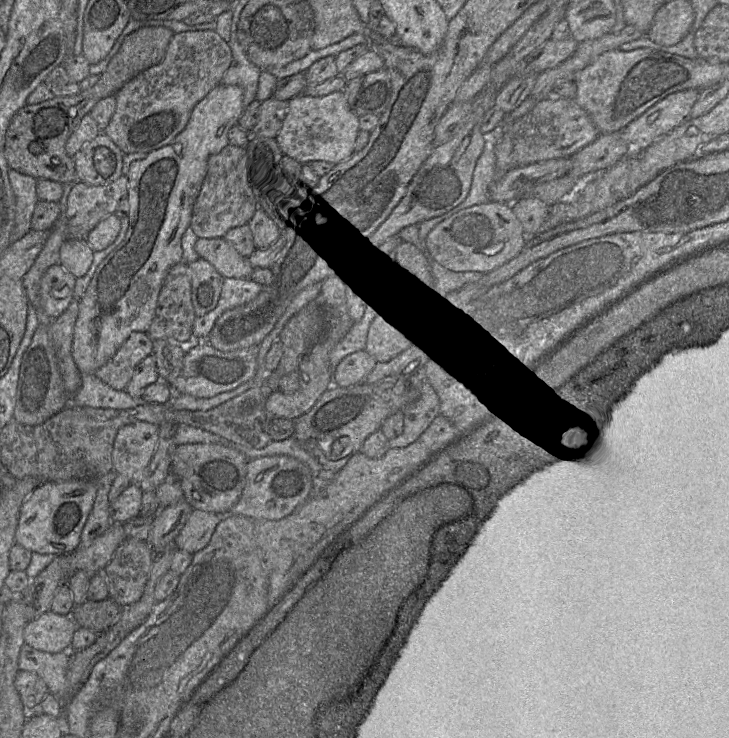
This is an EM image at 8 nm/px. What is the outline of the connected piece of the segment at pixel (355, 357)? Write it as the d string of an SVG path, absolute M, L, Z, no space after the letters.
M367 349L346 356L334 370L333 386L349 386L366 379L377 363Z

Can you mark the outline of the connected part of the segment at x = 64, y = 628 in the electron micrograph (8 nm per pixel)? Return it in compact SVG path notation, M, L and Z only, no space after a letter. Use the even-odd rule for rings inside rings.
M50 610L27 621L23 631L24 644L46 653L70 650L77 625L69 615Z

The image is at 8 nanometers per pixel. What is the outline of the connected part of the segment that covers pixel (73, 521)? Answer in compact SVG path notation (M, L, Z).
M74 479L61 482L43 482L23 502L15 542L31 552L66 555L80 545L80 535L93 507L96 495L95 481Z

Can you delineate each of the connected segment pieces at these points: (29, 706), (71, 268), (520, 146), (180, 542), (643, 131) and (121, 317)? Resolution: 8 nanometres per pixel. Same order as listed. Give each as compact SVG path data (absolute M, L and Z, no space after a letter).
M18 670L14 685L25 710L25 717L41 713L38 709L39 704L48 691L45 683L33 672Z
M69 238L61 245L59 263L75 278L79 278L88 271L93 254L86 239Z
M550 98L538 102L530 113L508 125L504 133L502 133L502 130L503 128L496 127L490 132L490 136L485 141L485 143L488 143L491 140L495 144L496 165L494 180L501 179L508 171L516 167L555 158L572 157L582 148L593 142L599 134L588 114L575 100L564 98Z
M193 510L173 541L176 550L195 554L209 543L216 527L227 514Z
M689 89L670 94L619 131L620 138L628 145L628 155L644 150L685 121L698 93L698 90Z
M221 83L195 106L186 127L170 144L151 151L144 159L130 164L126 175L127 199L130 205L126 235L98 265L79 301L79 311L73 332L72 354L81 374L95 374L114 356L131 333L147 333L155 315L157 299L166 275L173 265L183 261L181 240L191 224L194 204L207 174L208 160L211 156L221 153L229 145L228 133L231 128L238 125L244 111L242 88Z

